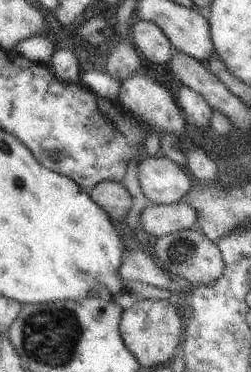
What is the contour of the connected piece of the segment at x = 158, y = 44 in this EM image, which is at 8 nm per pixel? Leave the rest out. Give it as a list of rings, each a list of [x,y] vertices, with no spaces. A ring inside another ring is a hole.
[[[138,21],[131,27],[131,40],[151,63],[168,63],[171,59],[171,42],[153,21]]]

